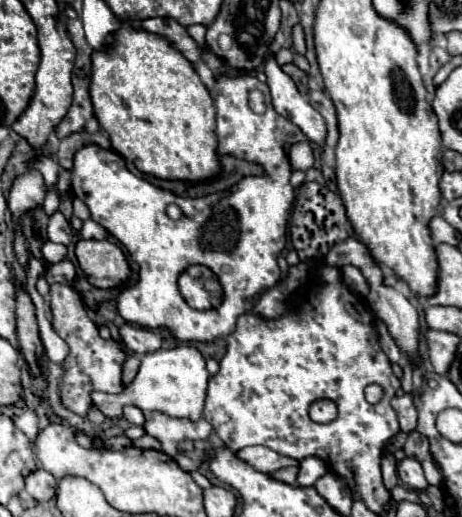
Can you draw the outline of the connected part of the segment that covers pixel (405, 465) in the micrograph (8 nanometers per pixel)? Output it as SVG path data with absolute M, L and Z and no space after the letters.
M404 457L404 459L398 463L396 471L398 471L398 477L400 477L400 481L402 481L404 485L414 487L414 489L426 489L428 481L426 481L426 477L424 477L424 471L422 471L420 461L416 461L414 457Z

